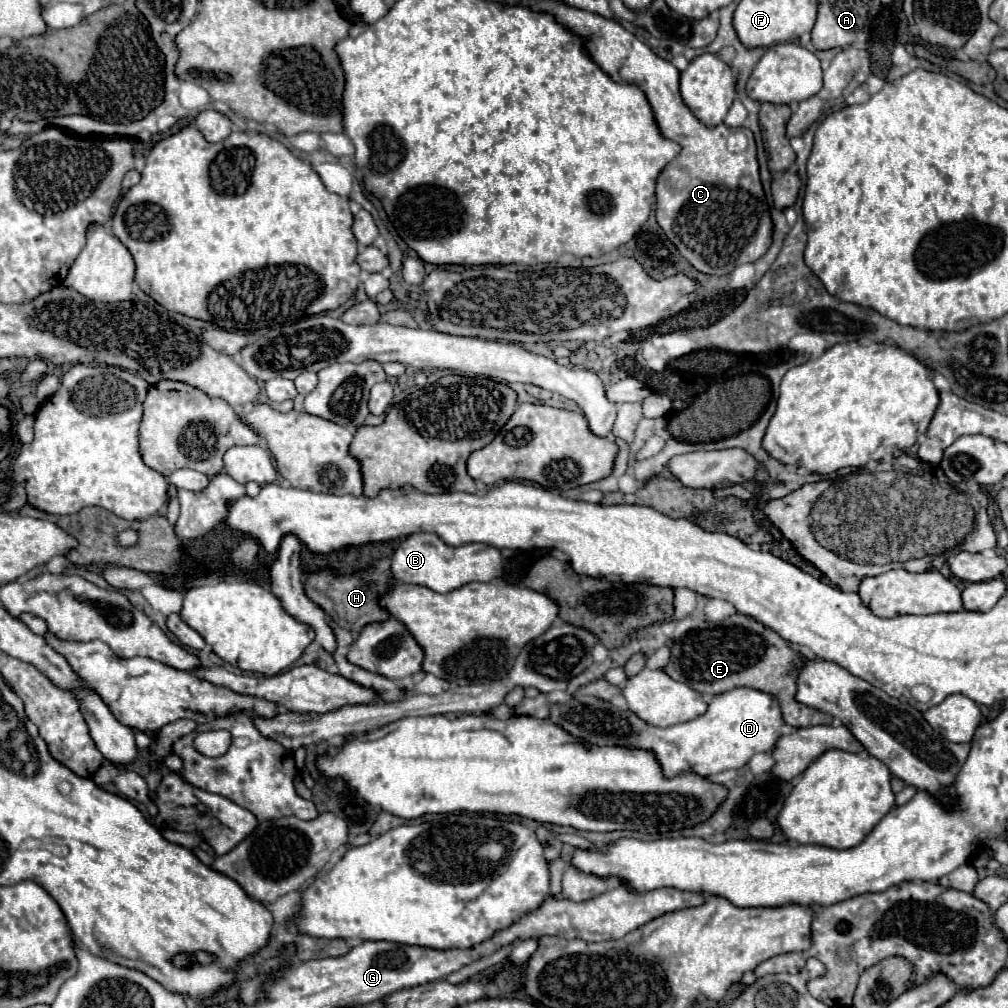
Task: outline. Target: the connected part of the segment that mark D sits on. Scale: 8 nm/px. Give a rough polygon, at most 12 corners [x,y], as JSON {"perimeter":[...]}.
{"perimeter":[[739,687],[673,727],[609,701],[551,703],[589,745],[655,755],[667,779],[741,769],[777,743],[781,711]]}

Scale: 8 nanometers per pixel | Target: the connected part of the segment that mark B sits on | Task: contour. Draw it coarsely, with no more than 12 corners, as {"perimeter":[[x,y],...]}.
{"perimeter":[[417,533],[391,557],[395,581],[449,593],[503,575],[493,547]]}

